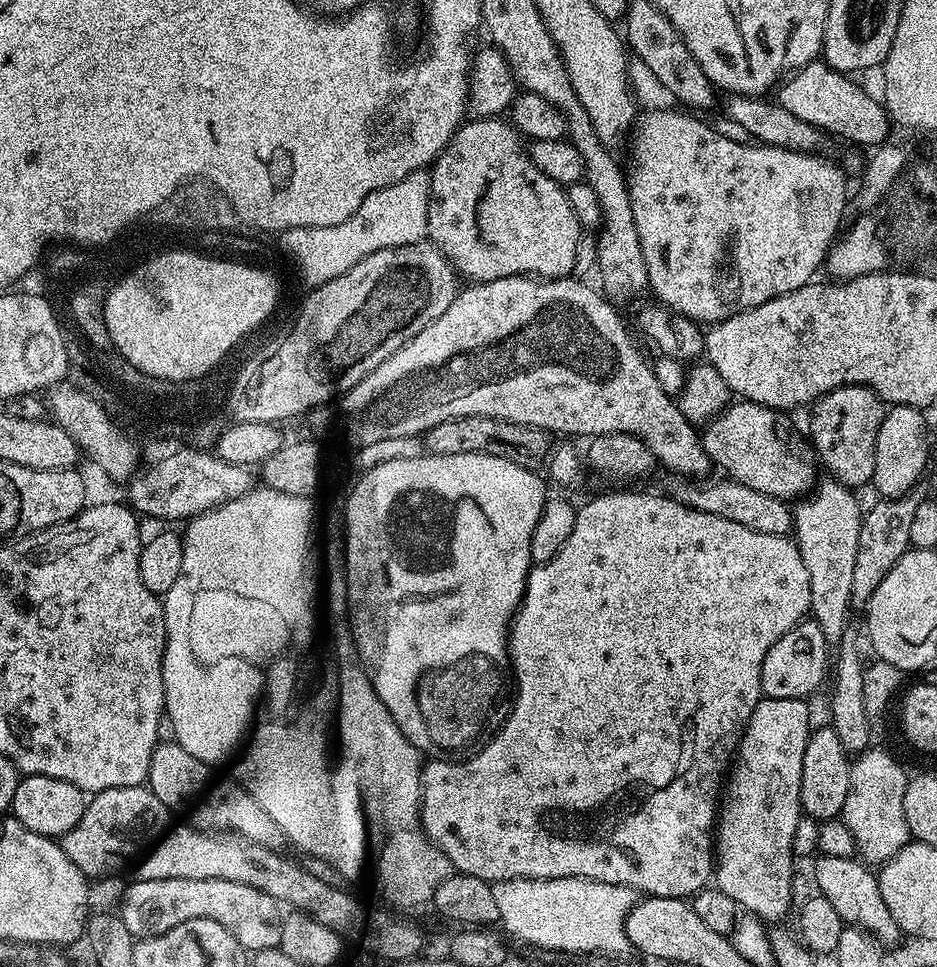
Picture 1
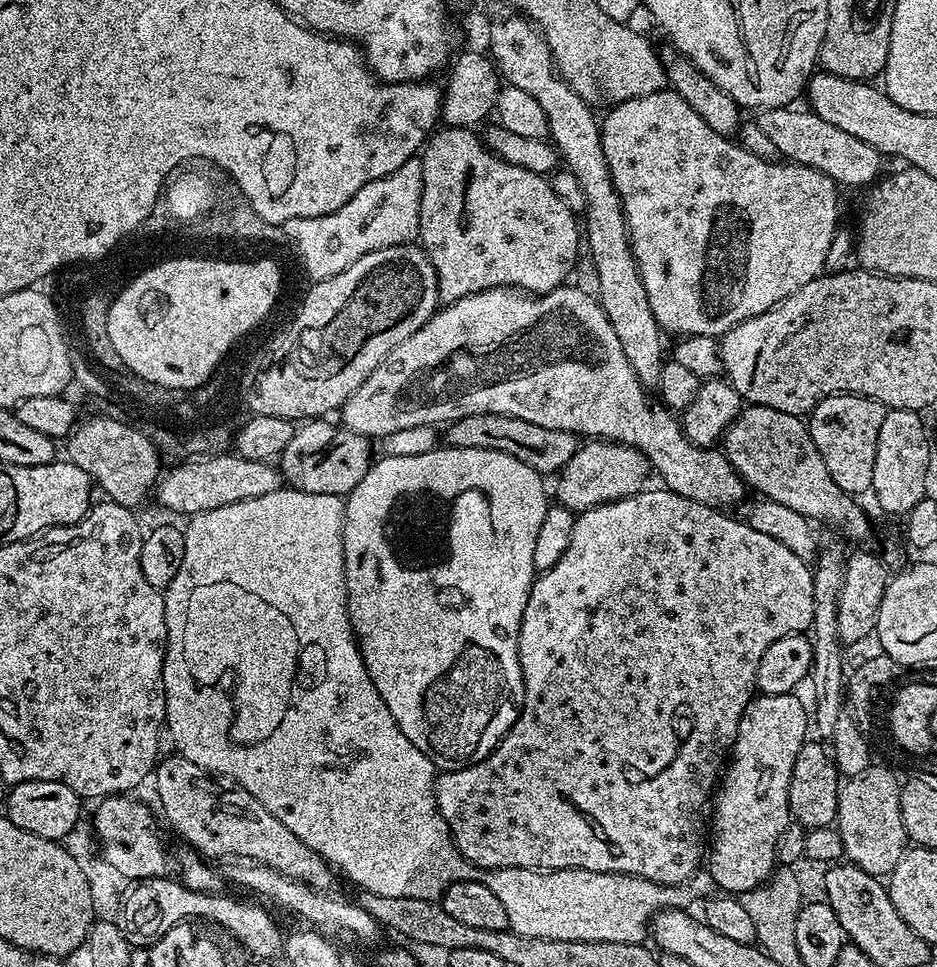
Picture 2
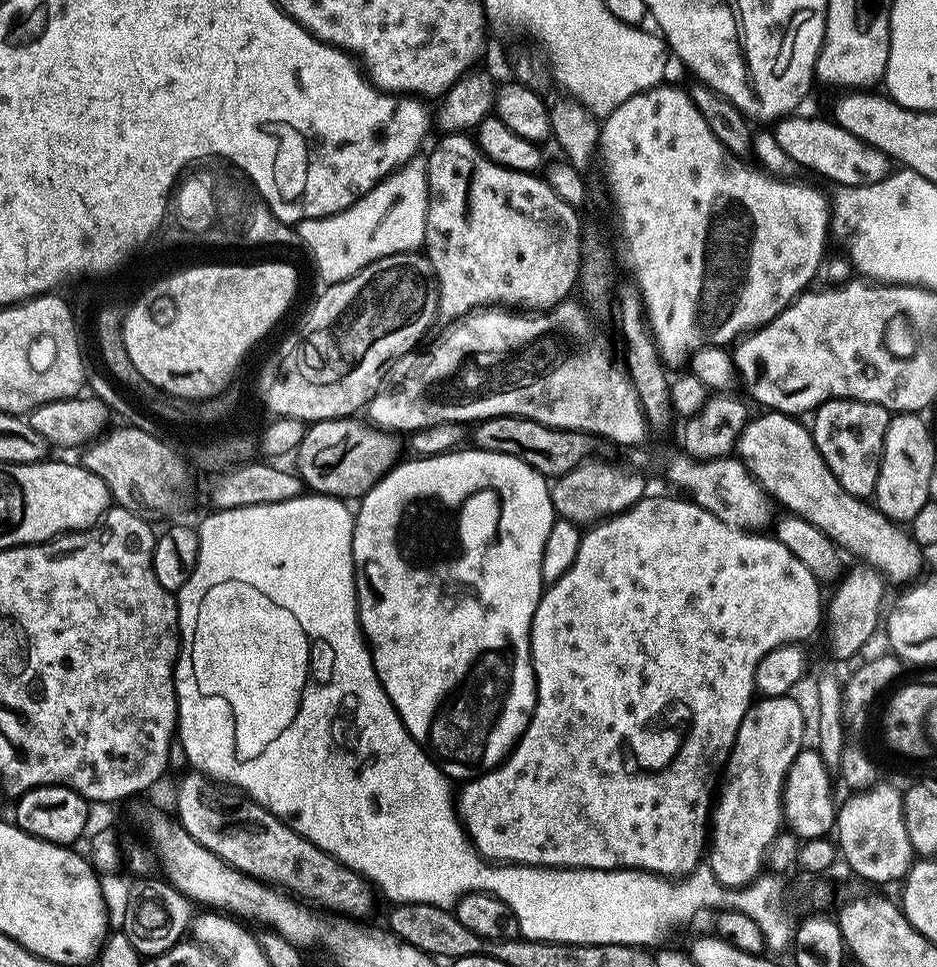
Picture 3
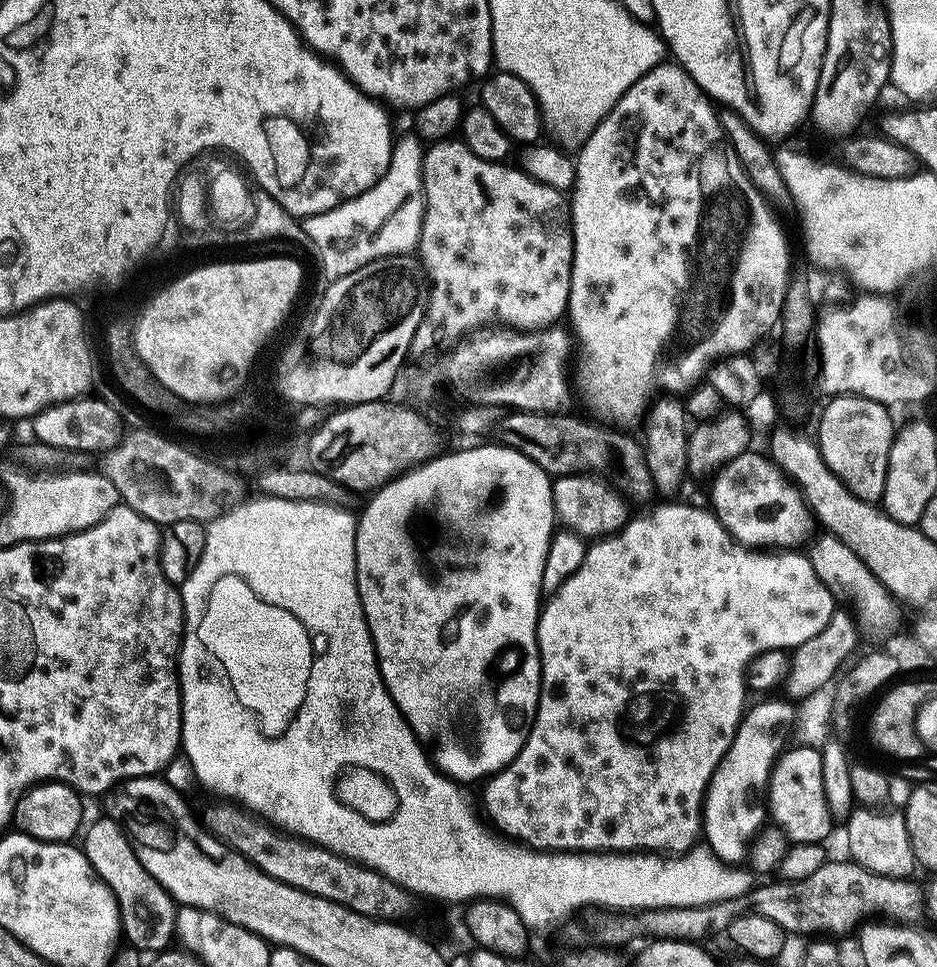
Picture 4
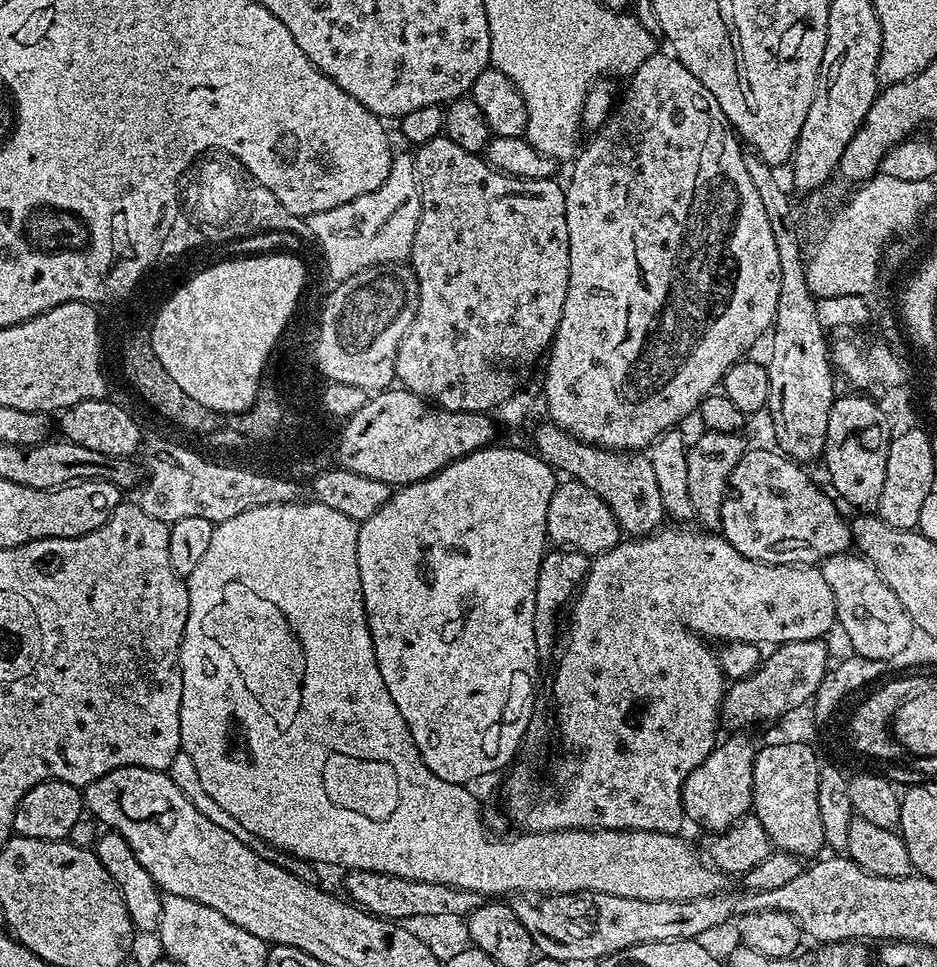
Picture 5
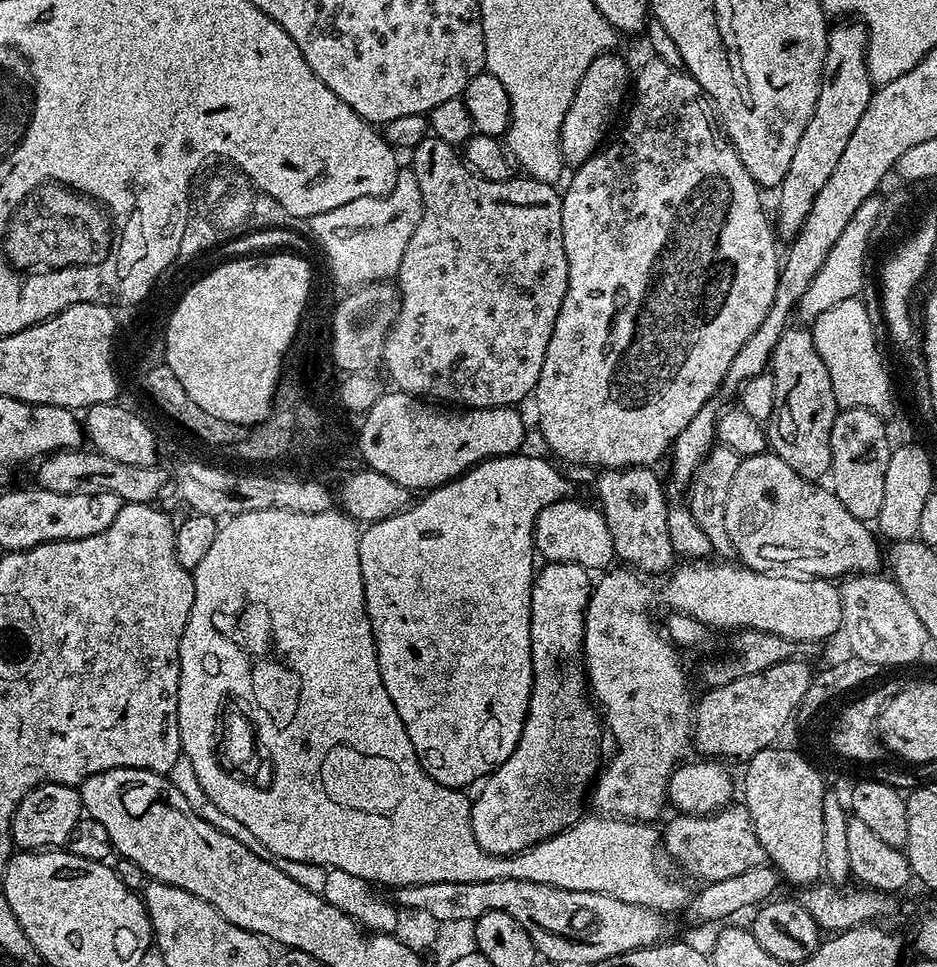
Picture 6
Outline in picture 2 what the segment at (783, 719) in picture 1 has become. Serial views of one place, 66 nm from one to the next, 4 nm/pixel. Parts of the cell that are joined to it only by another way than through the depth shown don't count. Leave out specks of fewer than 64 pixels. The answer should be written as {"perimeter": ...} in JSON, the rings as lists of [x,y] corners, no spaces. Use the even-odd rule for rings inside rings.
{"perimeter":[[[757,695],[746,706],[740,719],[740,729],[730,749],[730,759],[722,772],[718,791],[714,796],[714,815],[710,820],[710,851],[706,856],[706,868],[717,884],[717,889],[728,894],[743,894],[759,888],[777,867],[776,844],[790,823],[788,795],[794,774],[794,762],[808,736],[810,714],[804,709],[799,695]]]}

